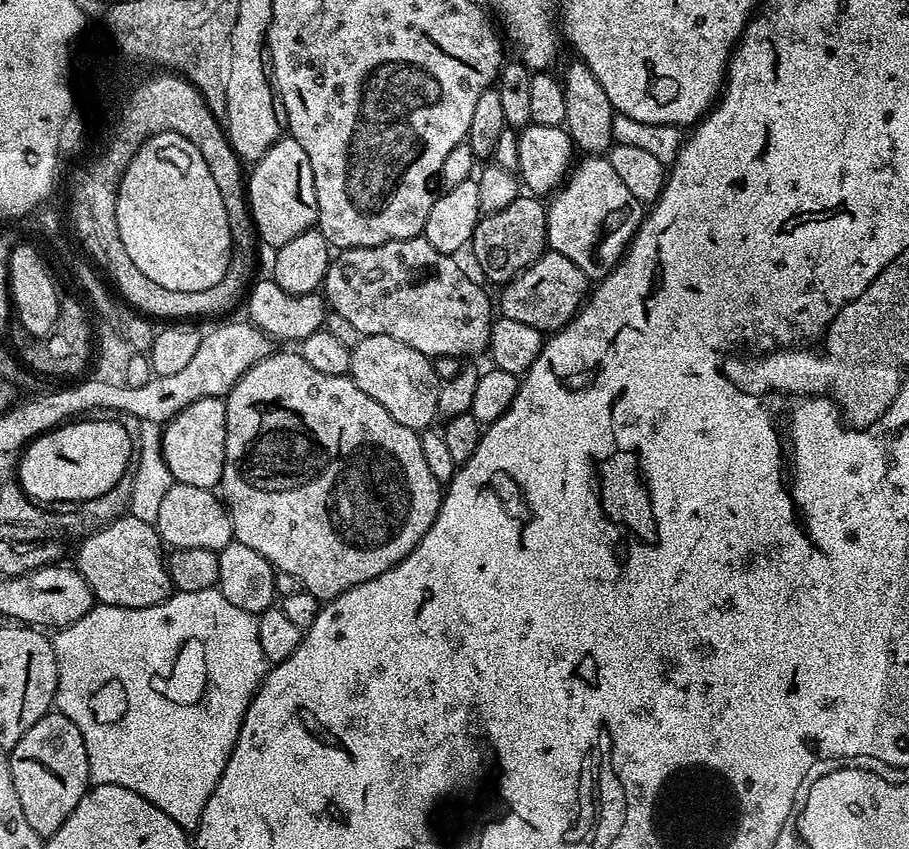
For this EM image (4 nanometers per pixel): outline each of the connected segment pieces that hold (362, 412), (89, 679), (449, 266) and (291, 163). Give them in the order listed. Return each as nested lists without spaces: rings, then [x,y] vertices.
[[[273,351],[272,355],[262,358],[228,391],[224,400],[226,406],[226,458],[224,459],[224,473],[219,487],[224,488],[222,500],[227,507],[227,514],[232,520],[232,535],[235,543],[250,546],[250,550],[258,550],[266,562],[270,562],[277,572],[294,574],[298,578],[301,589],[314,594],[322,602],[334,599],[338,594],[358,586],[362,582],[370,582],[370,578],[378,578],[378,574],[386,574],[386,570],[393,568],[402,558],[406,558],[418,546],[418,542],[430,530],[434,518],[440,509],[442,499],[442,485],[430,474],[426,466],[425,455],[422,454],[422,442],[417,429],[402,426],[402,422],[390,418],[390,413],[370,394],[362,394],[352,380],[351,375],[331,376],[314,370],[314,366],[306,363],[299,351]]]
[[[219,587],[210,590],[198,590],[197,592],[178,592],[173,591],[172,595],[165,598],[161,604],[154,606],[146,606],[145,608],[119,608],[118,606],[110,606],[109,604],[100,604],[95,609],[94,614],[89,615],[86,620],[88,624],[88,648],[63,648],[57,647],[56,661],[60,664],[60,673],[58,674],[58,686],[56,687],[55,707],[64,715],[72,716],[80,708],[80,700],[124,700],[124,708],[120,708],[117,712],[84,712],[81,716],[75,717],[76,724],[80,728],[82,738],[86,742],[86,758],[88,759],[88,774],[93,785],[109,784],[110,786],[126,786],[126,790],[134,790],[134,794],[142,794],[142,798],[146,798],[150,802],[154,802],[154,806],[158,806],[158,810],[162,810],[162,814],[170,814],[170,818],[174,818],[174,822],[178,822],[178,826],[182,826],[186,830],[195,829],[202,818],[202,810],[206,806],[206,802],[210,798],[214,786],[222,778],[222,772],[226,770],[226,762],[230,758],[230,754],[236,745],[236,739],[240,733],[240,727],[244,721],[246,710],[250,706],[250,702],[254,698],[254,694],[260,689],[260,683],[264,680],[270,667],[268,659],[262,654],[262,642],[258,638],[258,619],[253,613],[242,610],[239,606],[232,605],[226,598],[222,598]]]
[[[423,235],[414,238],[402,238],[401,240],[391,240],[390,242],[382,242],[382,246],[362,246],[361,248],[345,248],[337,251],[331,257],[328,265],[328,272],[324,275],[322,285],[322,295],[326,301],[327,307],[331,311],[342,314],[359,330],[362,336],[373,336],[374,334],[386,334],[386,338],[398,338],[398,342],[406,342],[406,346],[414,346],[414,350],[418,350],[422,354],[426,354],[429,358],[438,356],[455,356],[457,358],[476,358],[479,352],[483,353],[488,346],[490,338],[490,330],[494,319],[494,304],[488,301],[488,296],[455,264],[452,256],[442,254],[438,250],[434,250],[434,246],[430,246],[430,242],[426,242]]]
[[[281,138],[262,154],[260,160],[251,165],[246,176],[248,204],[252,208],[252,221],[256,223],[256,235],[261,241],[269,244],[272,250],[280,248],[290,238],[298,238],[298,234],[309,231],[316,224],[316,191],[314,190],[314,170],[310,170],[310,158],[306,158],[306,150],[298,146],[291,138]]]

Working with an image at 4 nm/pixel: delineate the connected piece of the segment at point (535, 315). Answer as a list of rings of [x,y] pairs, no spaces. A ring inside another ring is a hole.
[[[545,250],[529,268],[522,270],[522,274],[499,289],[498,312],[500,316],[514,318],[514,322],[534,326],[541,334],[551,334],[565,328],[576,317],[589,291],[589,276],[578,270],[570,258],[560,252]]]

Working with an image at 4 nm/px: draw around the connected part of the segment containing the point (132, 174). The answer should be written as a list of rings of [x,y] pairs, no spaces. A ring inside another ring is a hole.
[[[160,132],[148,139],[134,154],[134,158],[118,186],[118,232],[122,238],[122,246],[126,246],[126,254],[130,254],[134,266],[138,266],[138,270],[142,270],[142,274],[146,274],[146,278],[158,282],[158,286],[166,286],[166,290],[182,290],[183,292],[210,290],[210,286],[218,286],[218,282],[222,282],[232,257],[230,222],[226,214],[226,206],[222,202],[222,194],[218,194],[218,185],[214,183],[214,174],[210,174],[210,166],[206,166],[206,158],[202,158],[202,154],[198,150],[198,146],[194,146],[194,142],[173,132]]]

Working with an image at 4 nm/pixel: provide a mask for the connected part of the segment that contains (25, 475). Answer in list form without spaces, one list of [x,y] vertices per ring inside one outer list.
[[[80,418],[75,422],[61,424],[52,432],[43,432],[23,449],[19,457],[19,482],[25,496],[36,502],[42,500],[72,500],[83,502],[93,500],[106,494],[130,468],[134,451],[128,433],[120,424],[119,419],[92,420],[96,418]]]

